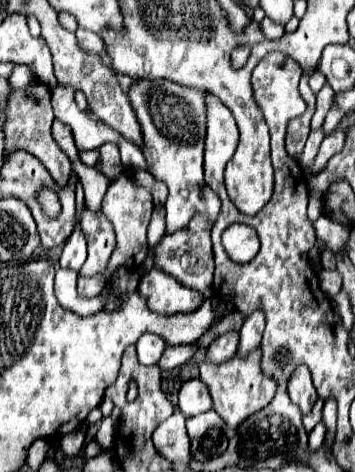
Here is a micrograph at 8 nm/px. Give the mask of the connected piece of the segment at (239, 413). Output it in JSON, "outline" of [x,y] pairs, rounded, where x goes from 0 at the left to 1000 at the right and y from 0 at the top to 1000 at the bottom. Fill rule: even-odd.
{"outline":[[[724,739],[690,761],[656,756],[639,769],[623,769],[623,773],[600,773],[600,769],[583,769],[583,765],[572,765],[561,773],[566,807],[583,816],[594,841],[600,841],[600,867],[617,875],[617,883],[651,909],[668,909],[701,879],[724,875],[735,862],[746,862],[775,837],[780,811],[769,811],[769,803],[741,794],[741,786],[730,778],[730,756],[735,756],[735,744]]]}

